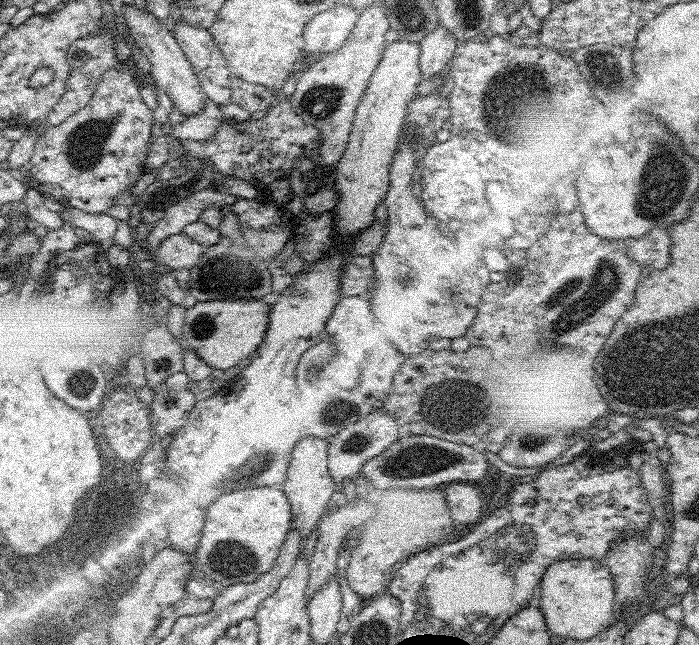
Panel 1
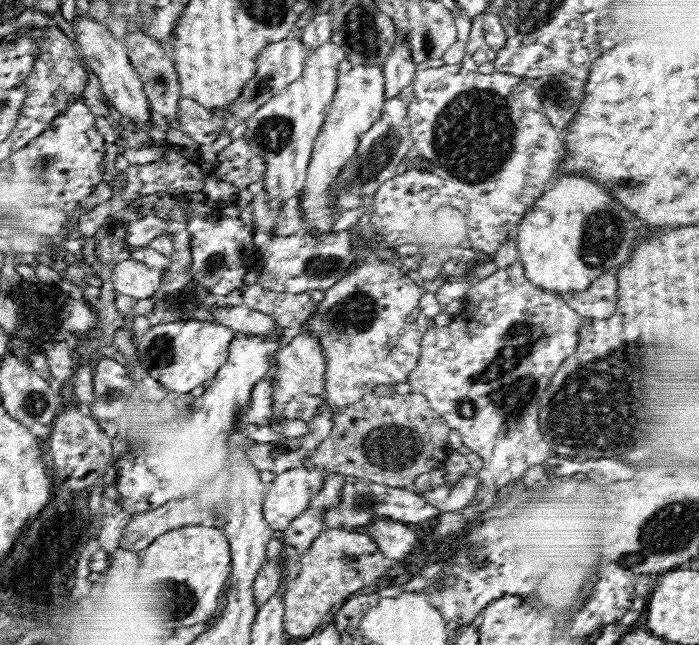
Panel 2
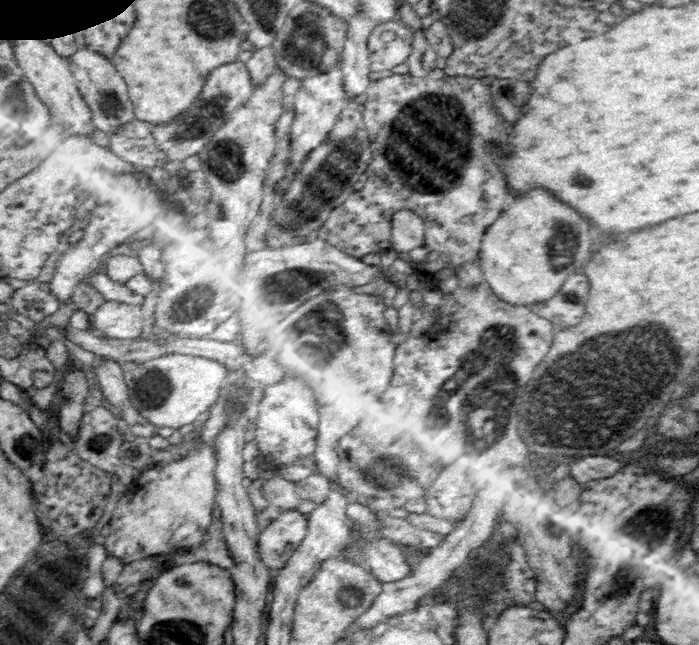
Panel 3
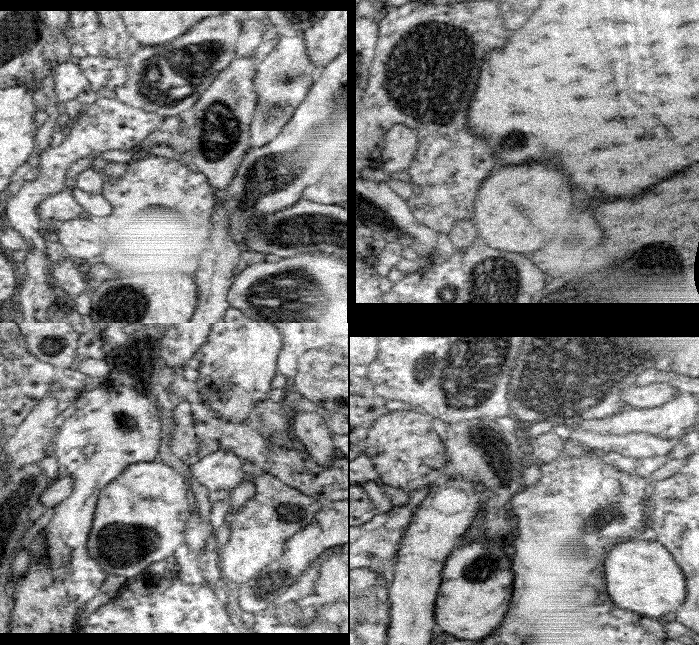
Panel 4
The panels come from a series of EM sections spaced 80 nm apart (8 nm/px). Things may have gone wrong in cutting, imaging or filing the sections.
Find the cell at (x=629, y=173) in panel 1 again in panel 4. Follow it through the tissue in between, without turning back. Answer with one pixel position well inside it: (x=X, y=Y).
(x=518, y=209)

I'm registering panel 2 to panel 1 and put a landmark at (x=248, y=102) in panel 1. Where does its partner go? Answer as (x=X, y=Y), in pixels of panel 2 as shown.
(x=205, y=131)

